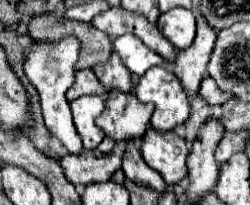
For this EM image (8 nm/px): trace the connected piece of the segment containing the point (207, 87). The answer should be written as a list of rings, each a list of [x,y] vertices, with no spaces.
[[[206,77],[206,79],[202,81],[198,93],[202,95],[202,99],[204,99],[208,105],[222,105],[222,103],[226,103],[226,101],[232,97],[232,95],[220,91],[220,89],[216,87],[216,83],[214,83],[212,77]]]

